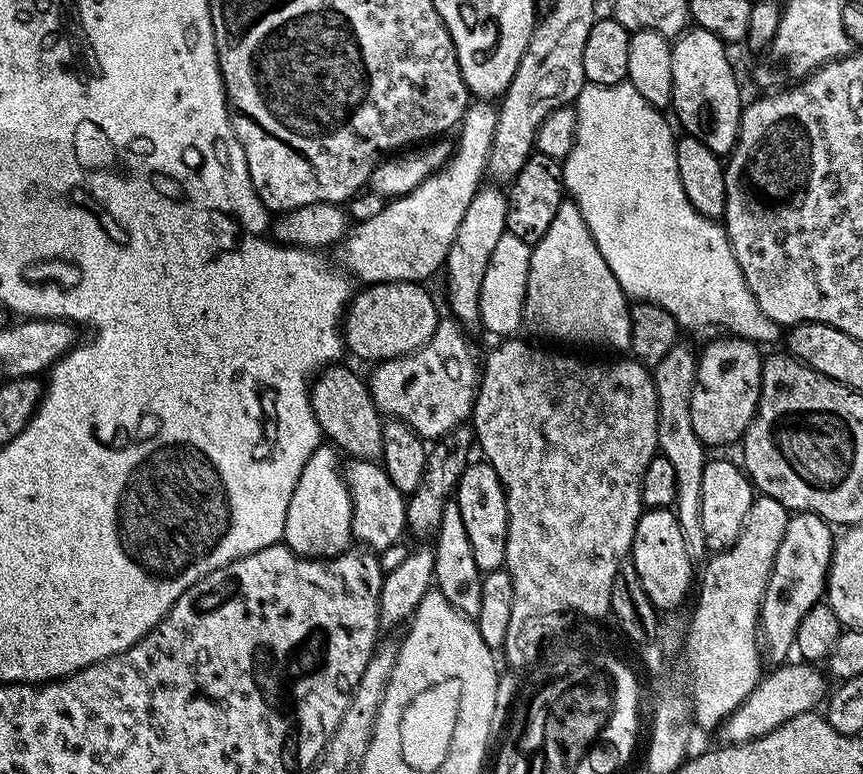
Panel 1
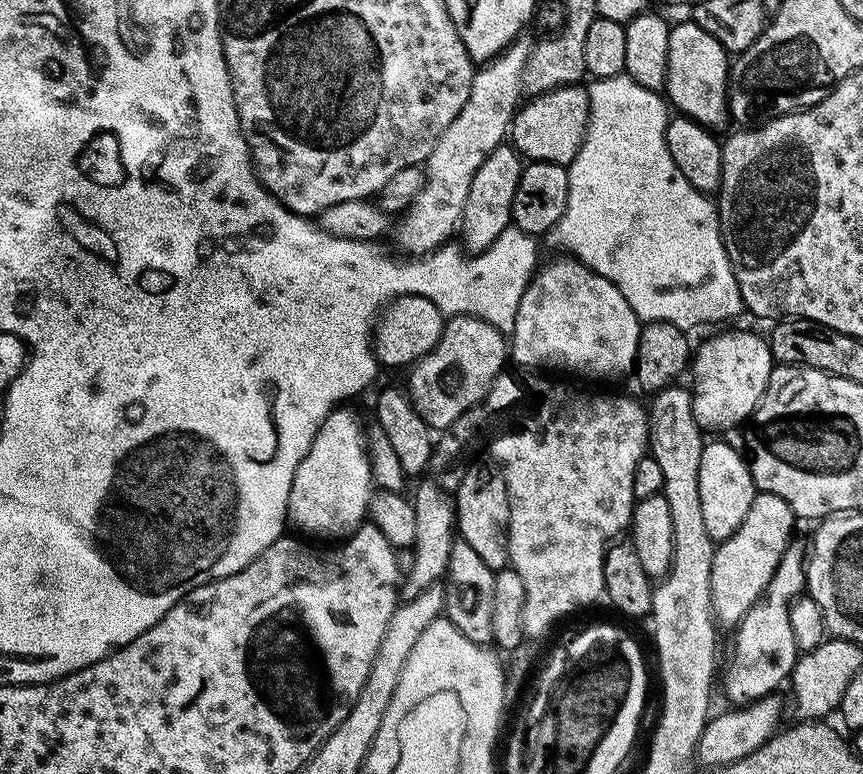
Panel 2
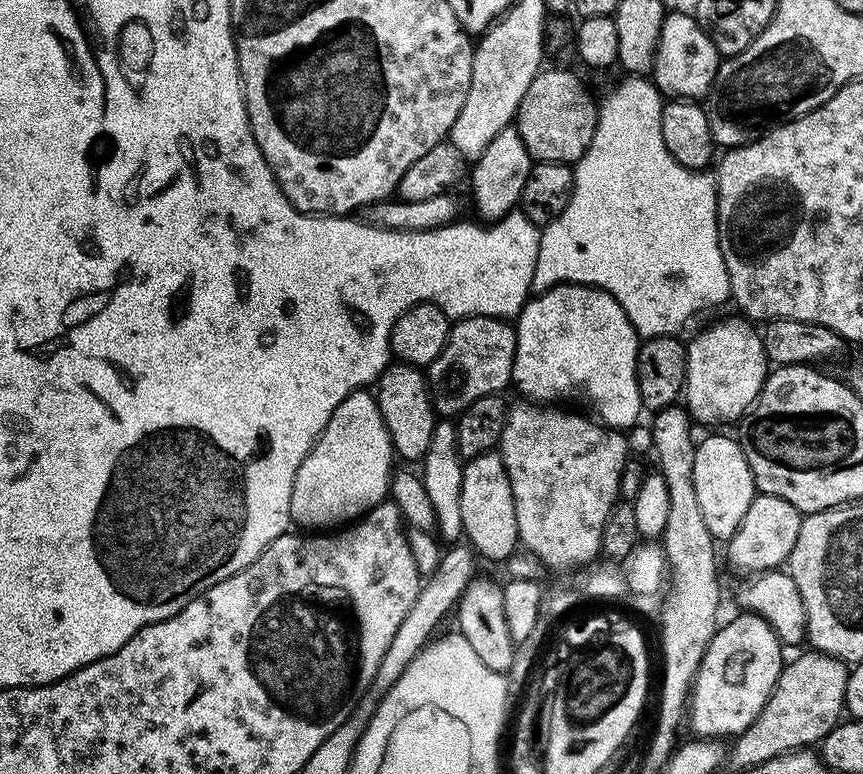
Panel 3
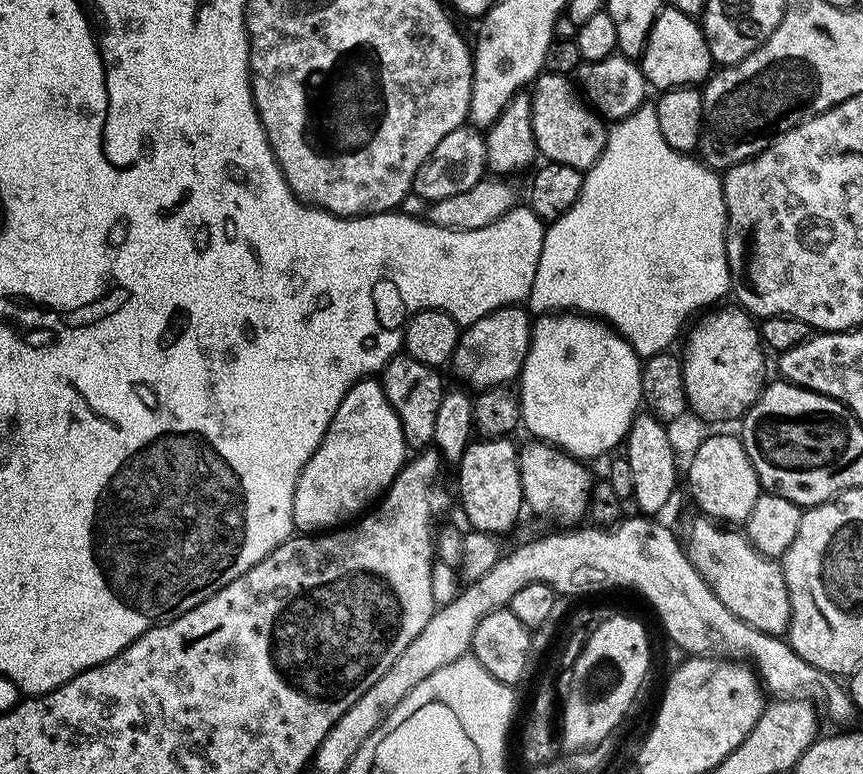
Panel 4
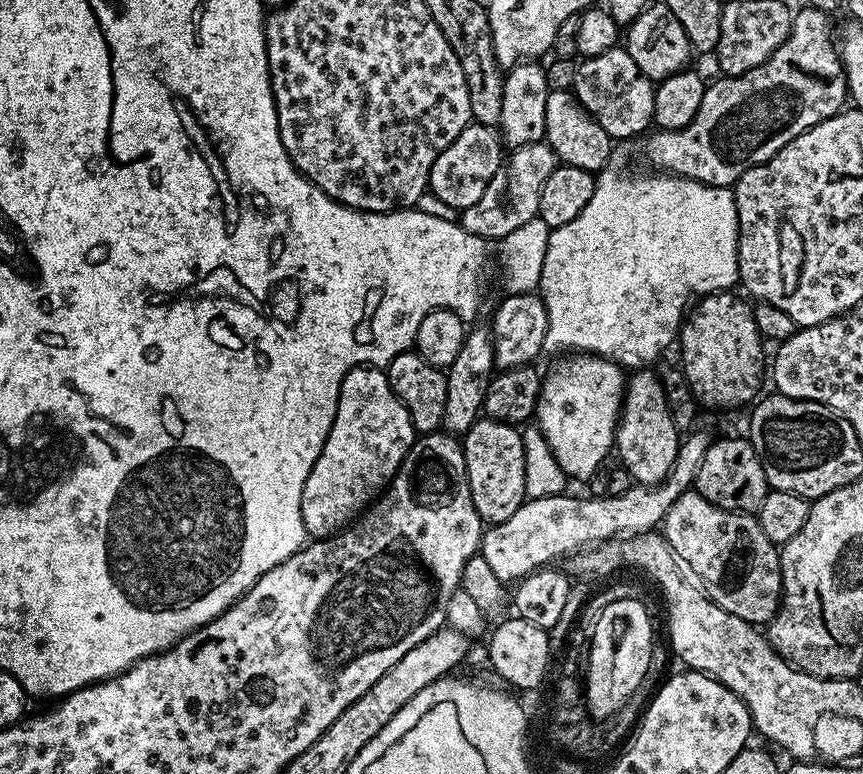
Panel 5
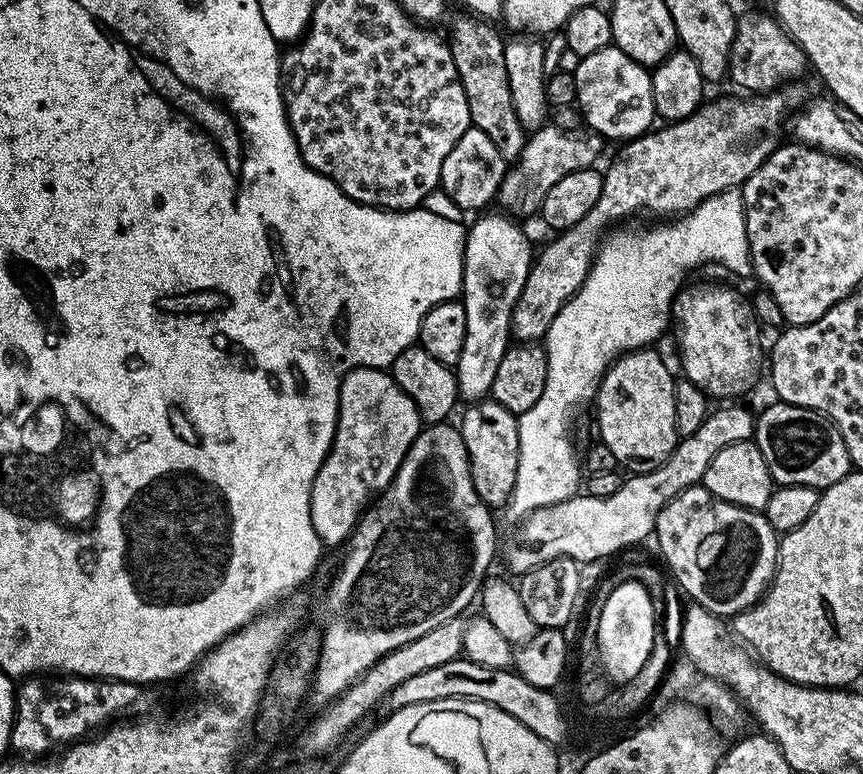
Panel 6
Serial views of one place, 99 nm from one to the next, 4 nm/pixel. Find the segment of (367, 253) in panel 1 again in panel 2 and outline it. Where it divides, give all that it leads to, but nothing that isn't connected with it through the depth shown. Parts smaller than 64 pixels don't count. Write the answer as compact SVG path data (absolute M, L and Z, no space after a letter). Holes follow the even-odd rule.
M517 38L493 60L475 69L470 98L462 106L462 114L446 126L438 146L426 161L424 188L414 198L412 205L395 221L394 236L401 253L409 257L427 256L441 244L449 243L459 229L466 206L466 194L470 194L470 182L478 174L478 166L499 144L505 143L512 127L512 119L522 98L522 70L526 66L529 41Z

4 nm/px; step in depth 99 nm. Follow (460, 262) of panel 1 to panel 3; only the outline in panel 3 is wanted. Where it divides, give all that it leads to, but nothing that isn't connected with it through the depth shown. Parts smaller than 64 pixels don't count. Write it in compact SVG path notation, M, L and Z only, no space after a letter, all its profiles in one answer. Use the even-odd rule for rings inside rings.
M516 126L502 130L502 134L494 137L494 142L482 150L482 154L471 165L472 196L476 199L476 212L481 221L495 222L501 220L507 212L513 211L519 205L522 186L526 186L526 178L530 178L534 159L527 152L522 134Z

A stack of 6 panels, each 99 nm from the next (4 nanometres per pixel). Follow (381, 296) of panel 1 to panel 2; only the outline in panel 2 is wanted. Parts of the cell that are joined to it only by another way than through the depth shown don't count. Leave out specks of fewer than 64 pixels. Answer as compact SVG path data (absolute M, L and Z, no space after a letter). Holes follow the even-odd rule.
M399 296L380 313L372 329L372 355L377 365L407 369L437 344L444 332L444 313L421 296Z

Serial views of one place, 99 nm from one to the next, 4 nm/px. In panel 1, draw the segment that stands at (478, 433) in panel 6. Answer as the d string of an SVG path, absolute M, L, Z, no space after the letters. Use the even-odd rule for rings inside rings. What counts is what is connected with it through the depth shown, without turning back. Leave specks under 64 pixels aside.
M486 462L469 463L467 470L456 484L454 501L466 525L470 546L474 546L474 562L478 562L481 573L499 572L505 567L506 538L508 537L508 511L506 494L494 466Z

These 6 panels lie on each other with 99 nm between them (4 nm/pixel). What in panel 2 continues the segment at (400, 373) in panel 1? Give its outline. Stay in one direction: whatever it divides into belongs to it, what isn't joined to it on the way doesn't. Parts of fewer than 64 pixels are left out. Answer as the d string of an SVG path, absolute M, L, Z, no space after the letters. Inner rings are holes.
M449 316L437 344L407 369L408 398L429 429L442 430L462 410L477 407L487 397L496 377L505 371L509 356L505 333L490 326L490 322L473 316Z

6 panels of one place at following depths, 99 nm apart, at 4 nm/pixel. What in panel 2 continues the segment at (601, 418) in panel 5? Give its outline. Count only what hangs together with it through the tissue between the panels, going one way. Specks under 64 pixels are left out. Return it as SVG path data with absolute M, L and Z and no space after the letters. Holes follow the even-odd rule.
M575 258L552 260L544 268L544 276L537 275L522 294L520 316L514 318L510 333L511 363L532 368L535 364L561 364L568 372L592 372L596 380L608 380L611 376L631 373L634 368L638 338L642 322L632 315L630 302L622 298L606 278L595 275L584 263Z

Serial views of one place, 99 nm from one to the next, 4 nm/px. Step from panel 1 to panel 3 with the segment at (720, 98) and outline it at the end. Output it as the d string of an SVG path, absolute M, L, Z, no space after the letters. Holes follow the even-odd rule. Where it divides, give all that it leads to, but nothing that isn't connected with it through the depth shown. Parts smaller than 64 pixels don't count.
M669 11L662 22L660 44L656 47L656 60L652 63L651 79L668 98L700 98L709 95L708 87L720 68L722 57L714 42L698 26L695 15Z

